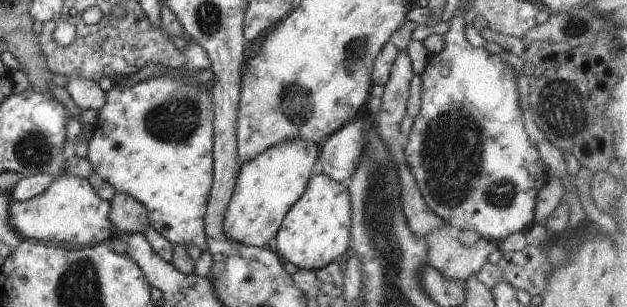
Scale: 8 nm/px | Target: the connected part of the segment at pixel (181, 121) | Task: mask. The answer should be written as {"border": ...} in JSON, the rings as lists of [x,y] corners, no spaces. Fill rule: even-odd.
{"border":[[[188,39],[188,46],[185,47],[182,53],[186,58],[186,65],[180,70],[170,70],[161,68],[160,75],[151,79],[143,80],[129,87],[120,86],[119,79],[116,82],[115,87],[105,92],[106,103],[97,111],[97,120],[94,125],[91,126],[93,132],[92,139],[89,139],[87,143],[87,158],[92,164],[94,172],[99,176],[102,176],[104,181],[107,181],[114,187],[118,194],[128,194],[134,199],[137,199],[147,209],[149,225],[152,226],[162,237],[166,237],[172,244],[184,246],[186,244],[195,245],[199,247],[201,251],[207,249],[207,241],[204,238],[204,206],[205,199],[209,197],[209,193],[213,182],[213,103],[211,100],[211,94],[208,91],[208,85],[201,86],[196,81],[189,79],[186,83],[183,82],[183,73],[186,73],[189,69],[192,71],[202,71],[202,69],[208,69],[211,66],[210,58],[203,47],[200,47],[196,42]]]}

